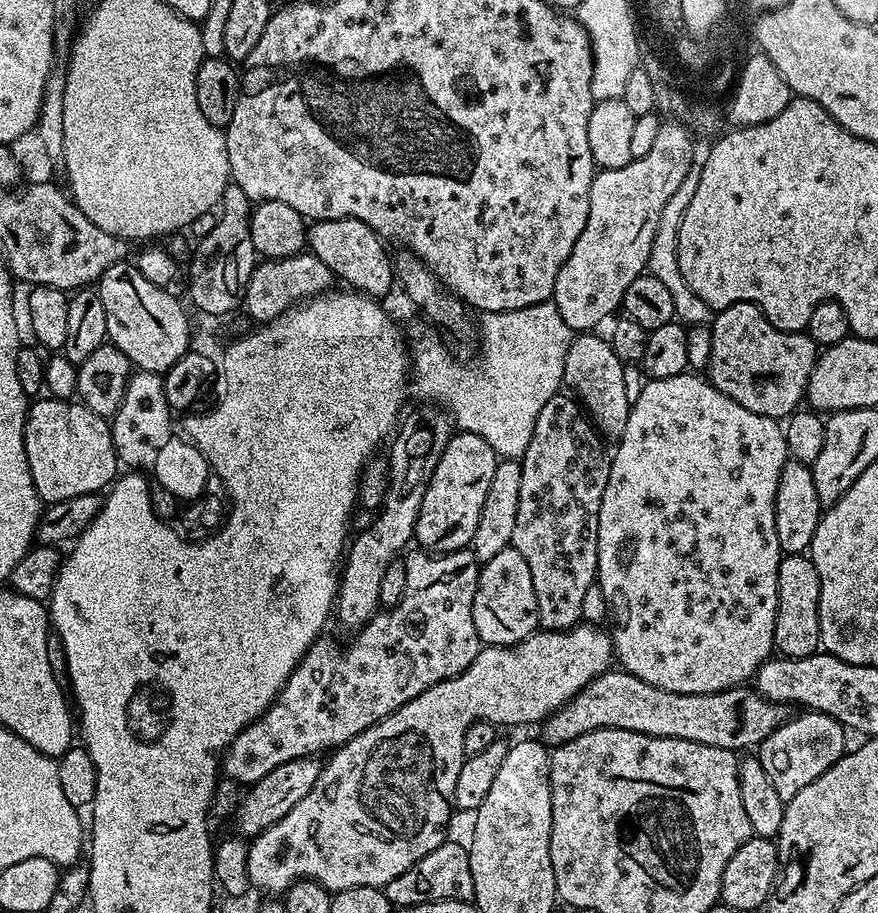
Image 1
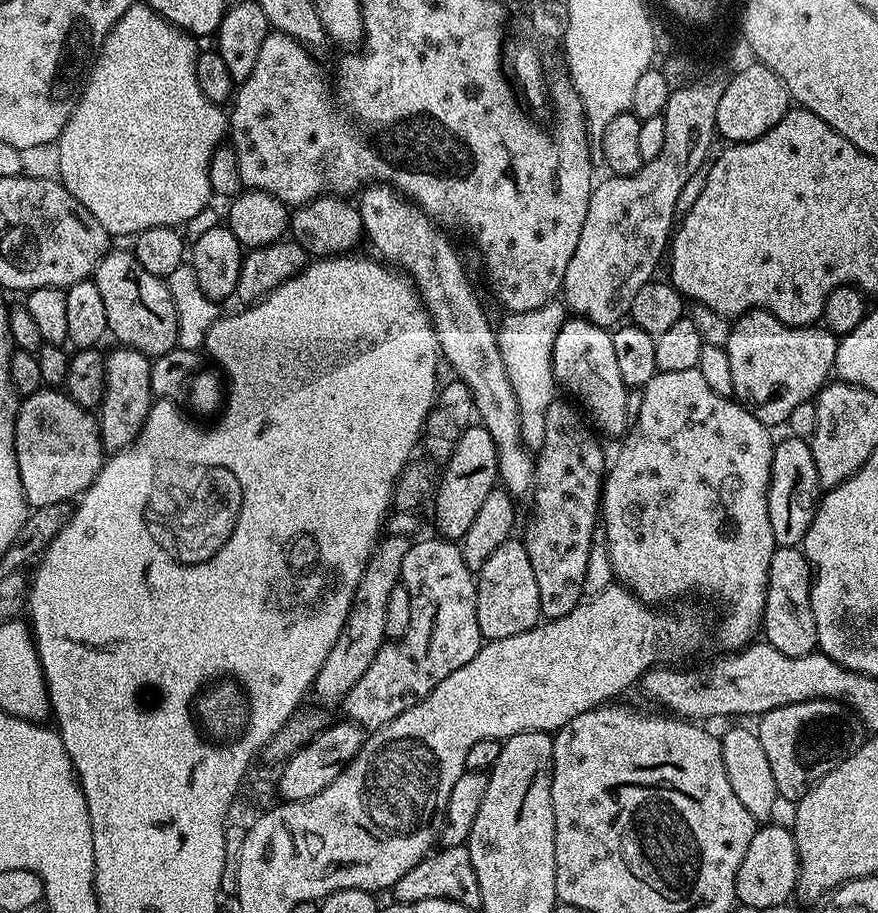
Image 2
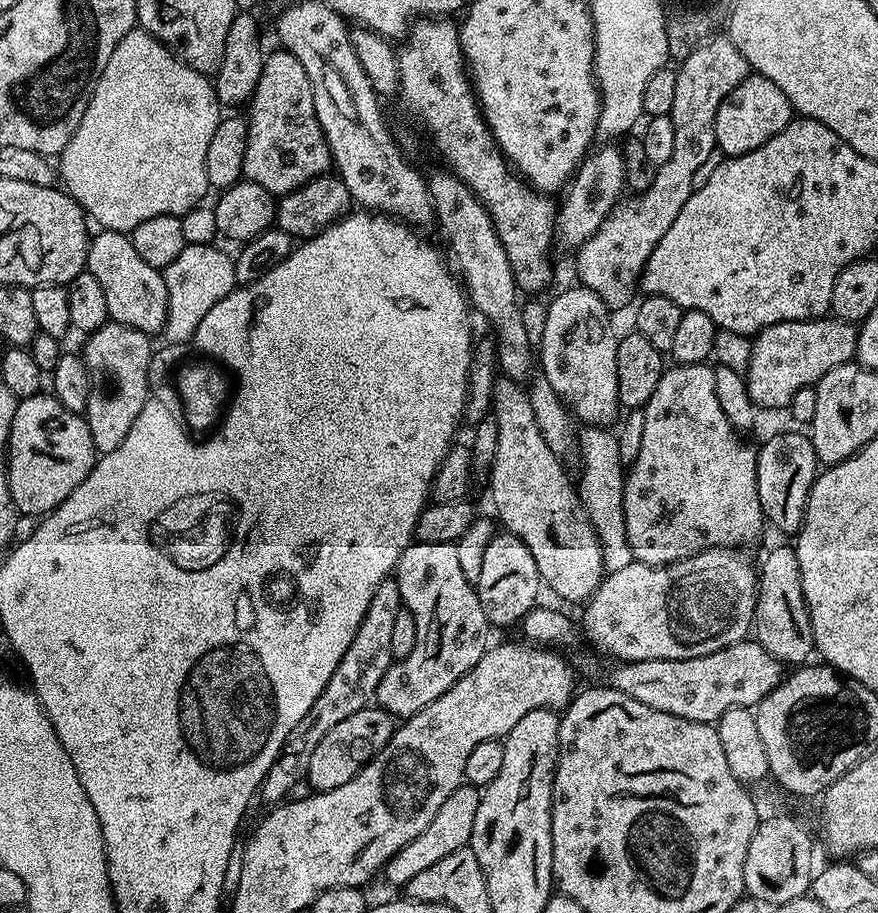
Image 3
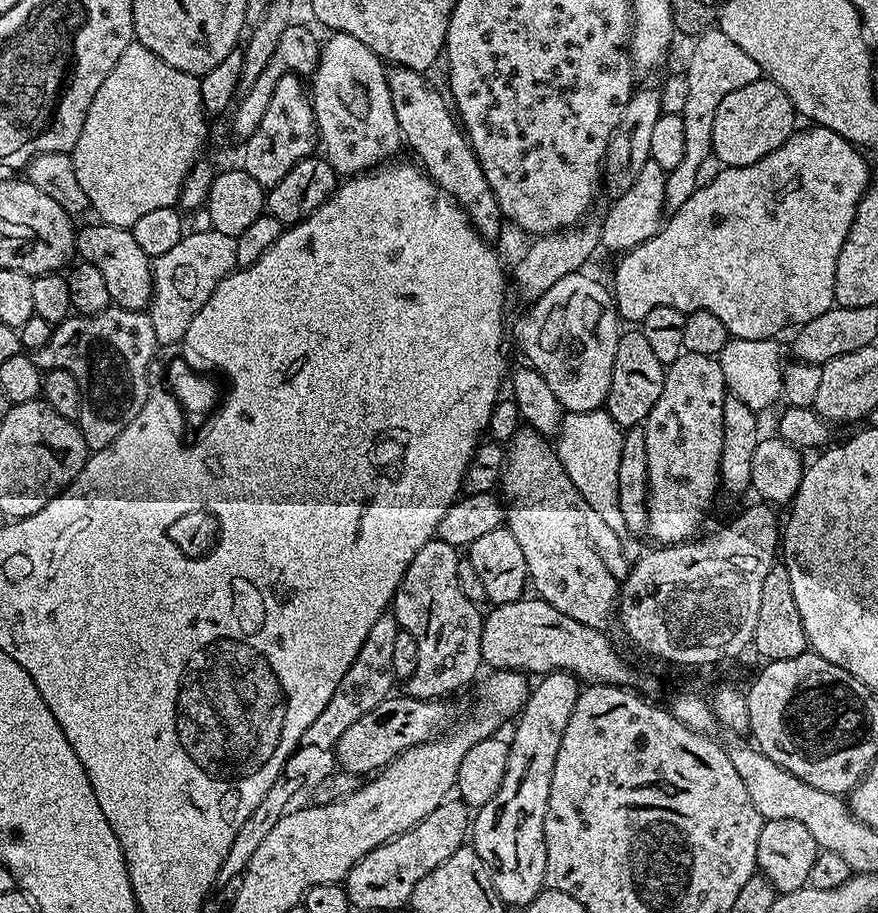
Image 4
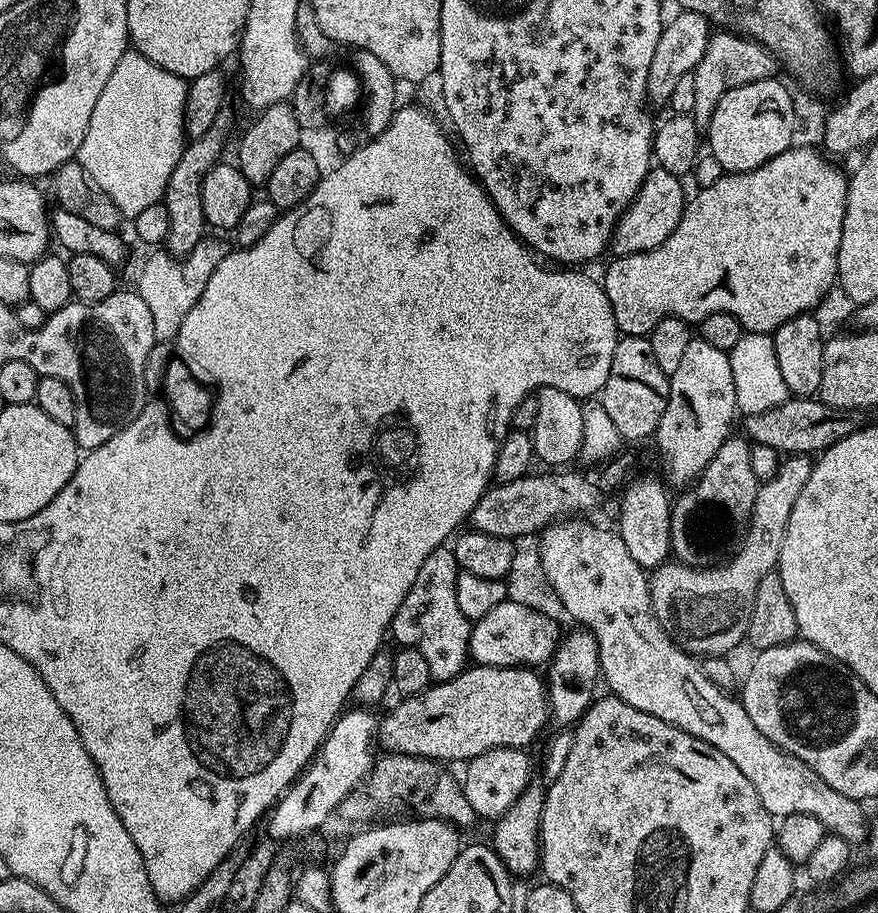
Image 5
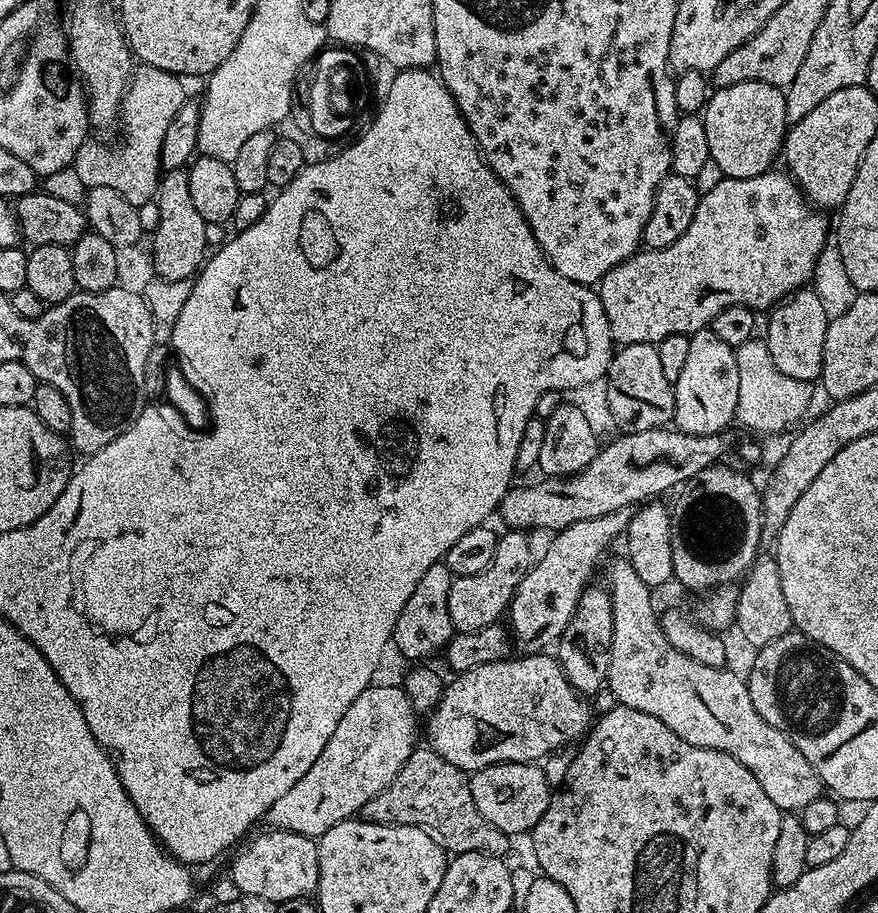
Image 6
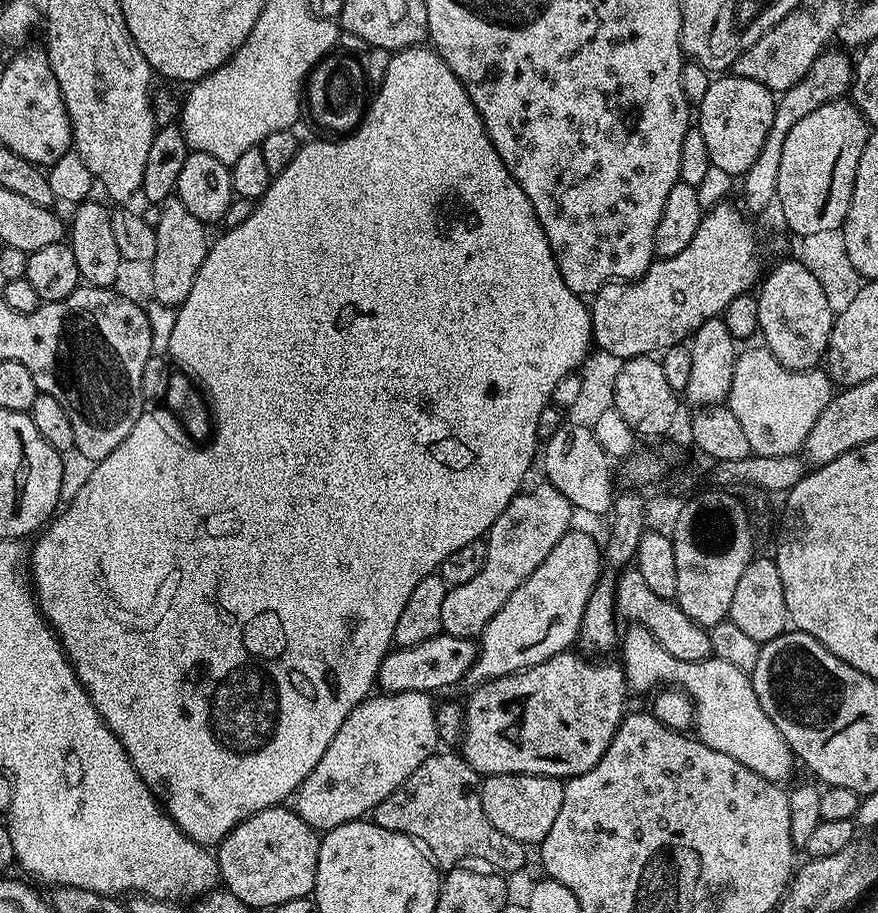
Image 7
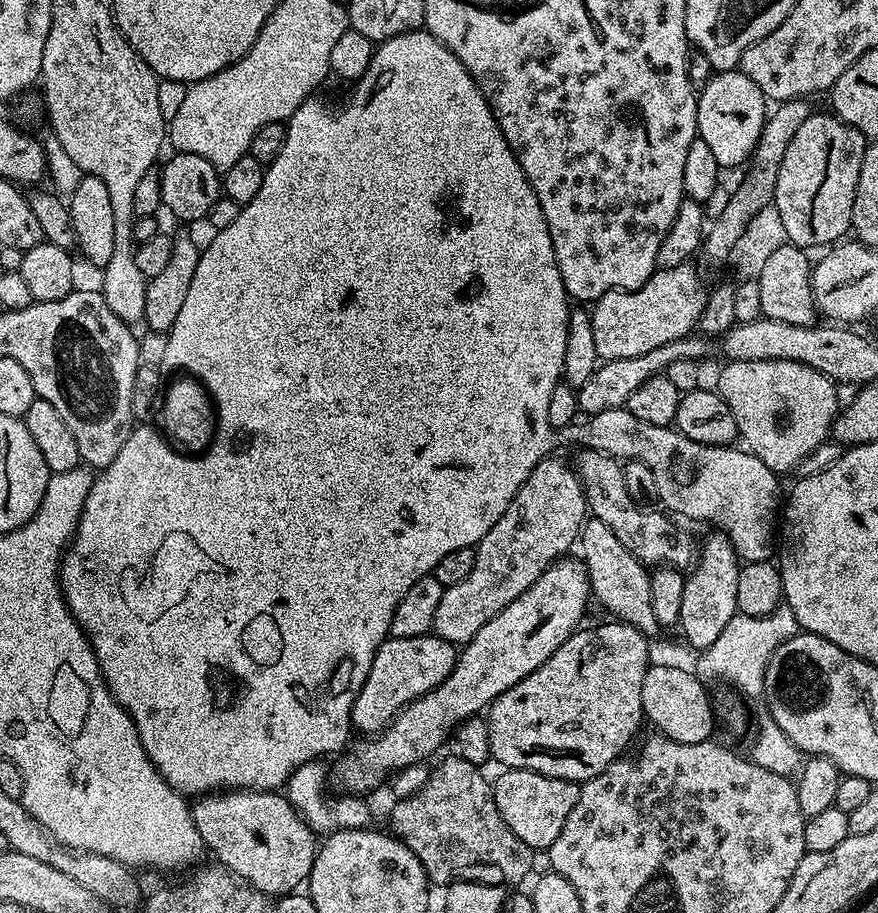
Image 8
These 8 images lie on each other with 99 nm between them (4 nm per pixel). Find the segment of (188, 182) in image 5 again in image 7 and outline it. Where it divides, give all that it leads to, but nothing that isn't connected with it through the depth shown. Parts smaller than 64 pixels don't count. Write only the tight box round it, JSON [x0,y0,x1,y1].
[151,194,210,309]

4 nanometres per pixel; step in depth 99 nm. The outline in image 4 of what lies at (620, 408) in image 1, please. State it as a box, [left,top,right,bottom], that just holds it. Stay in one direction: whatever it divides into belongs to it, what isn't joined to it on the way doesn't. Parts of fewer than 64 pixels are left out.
[520,271,618,414]

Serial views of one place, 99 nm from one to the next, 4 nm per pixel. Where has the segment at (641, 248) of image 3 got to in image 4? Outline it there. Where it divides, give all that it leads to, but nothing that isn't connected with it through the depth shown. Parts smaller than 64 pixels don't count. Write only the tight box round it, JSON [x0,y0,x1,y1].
[665,30,762,213]

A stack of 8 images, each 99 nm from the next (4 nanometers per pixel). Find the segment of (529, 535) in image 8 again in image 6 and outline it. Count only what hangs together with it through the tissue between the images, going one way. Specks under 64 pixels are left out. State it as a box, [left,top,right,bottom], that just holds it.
[450,534,530,633]

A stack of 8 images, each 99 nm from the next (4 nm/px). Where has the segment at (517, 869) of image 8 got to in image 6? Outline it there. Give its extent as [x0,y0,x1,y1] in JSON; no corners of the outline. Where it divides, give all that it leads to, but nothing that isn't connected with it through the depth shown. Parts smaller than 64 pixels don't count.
[358,746,510,857]

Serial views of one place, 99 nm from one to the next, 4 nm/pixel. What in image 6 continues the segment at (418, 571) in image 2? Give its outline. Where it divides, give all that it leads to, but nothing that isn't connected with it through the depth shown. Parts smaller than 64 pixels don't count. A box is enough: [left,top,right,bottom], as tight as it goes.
[391,563,454,662]

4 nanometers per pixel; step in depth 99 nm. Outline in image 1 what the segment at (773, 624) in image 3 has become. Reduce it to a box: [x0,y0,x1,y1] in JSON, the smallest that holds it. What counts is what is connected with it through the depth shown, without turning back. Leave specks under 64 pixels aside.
[774,555,821,660]

